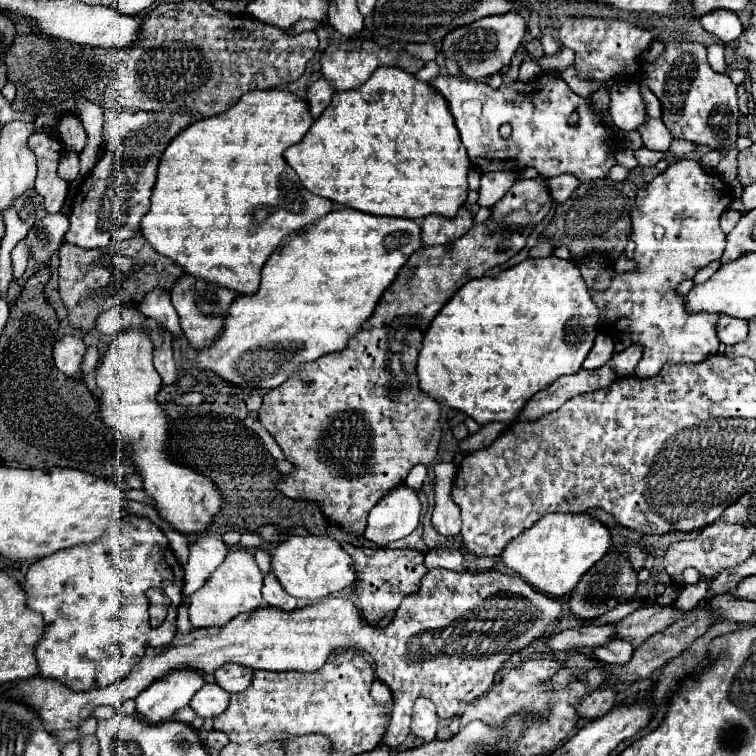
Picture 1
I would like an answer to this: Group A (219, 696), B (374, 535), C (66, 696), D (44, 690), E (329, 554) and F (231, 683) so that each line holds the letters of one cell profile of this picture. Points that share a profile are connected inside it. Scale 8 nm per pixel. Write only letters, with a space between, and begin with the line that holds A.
A
B
C D
E
F

